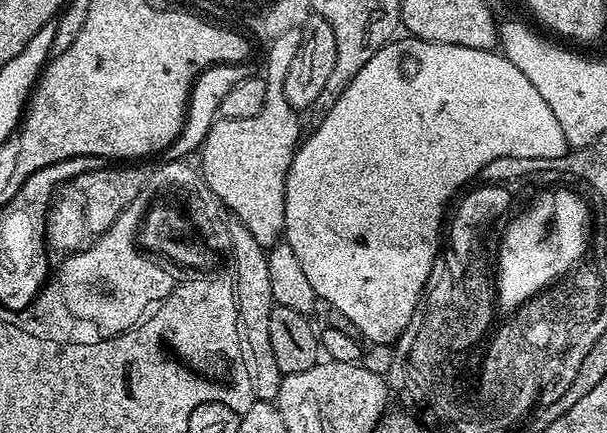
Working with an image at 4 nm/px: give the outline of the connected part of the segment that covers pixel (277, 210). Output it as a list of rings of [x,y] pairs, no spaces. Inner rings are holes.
[[[296,27],[285,31],[270,41],[271,49],[268,50],[267,56],[271,61],[267,64],[268,73],[266,72],[266,75],[268,77],[275,76],[275,81],[272,79],[267,85],[265,106],[261,110],[261,114],[240,120],[216,119],[201,145],[201,153],[203,152],[201,171],[209,190],[213,190],[213,194],[223,204],[224,209],[234,219],[240,220],[245,226],[245,230],[249,230],[249,234],[253,234],[253,238],[257,238],[257,242],[261,242],[261,246],[268,250],[280,243],[285,236],[283,227],[285,226],[287,171],[291,165],[291,159],[295,157],[295,150],[301,143],[301,135],[299,136],[300,113],[293,106],[289,106],[289,102],[285,98],[283,81],[279,78],[287,73],[287,61],[293,58],[293,54],[297,54],[299,43],[302,40],[303,33]]]

